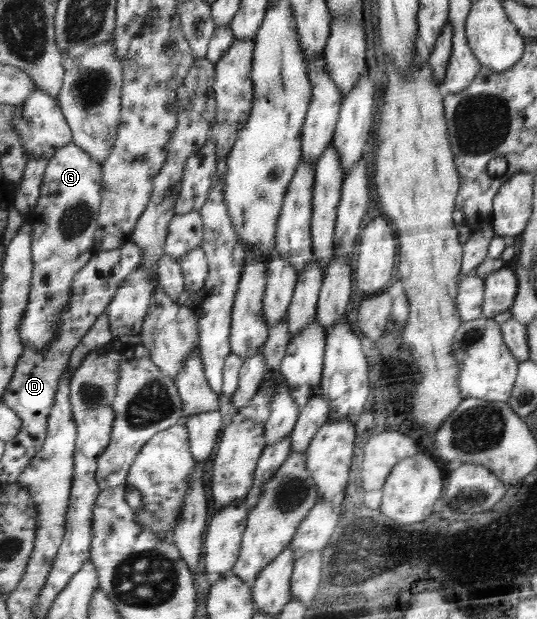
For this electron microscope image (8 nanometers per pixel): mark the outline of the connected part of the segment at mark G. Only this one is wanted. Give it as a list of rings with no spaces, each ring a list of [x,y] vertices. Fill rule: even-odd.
[[[74,142],[66,147],[58,149],[57,153],[47,161],[47,167],[43,176],[40,197],[36,203],[36,209],[31,213],[31,258],[33,272],[31,275],[31,287],[28,306],[26,306],[23,318],[19,323],[19,338],[26,348],[42,351],[53,340],[55,327],[62,310],[68,305],[72,297],[74,276],[97,253],[94,249],[94,238],[98,230],[97,220],[101,204],[100,191],[102,189],[102,164],[90,158],[80,146]]]

